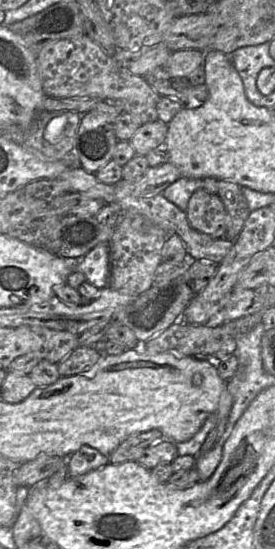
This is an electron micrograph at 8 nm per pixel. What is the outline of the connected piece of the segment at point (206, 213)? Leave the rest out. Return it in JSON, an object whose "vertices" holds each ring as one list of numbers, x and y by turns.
{"vertices":[[198,189,189,199,186,214,189,224,198,232,213,238,225,237,228,215,217,194]]}

